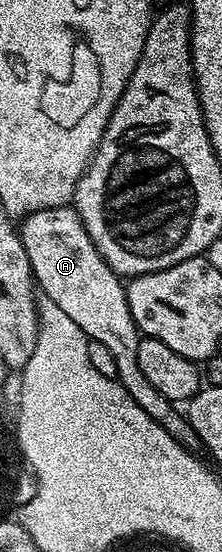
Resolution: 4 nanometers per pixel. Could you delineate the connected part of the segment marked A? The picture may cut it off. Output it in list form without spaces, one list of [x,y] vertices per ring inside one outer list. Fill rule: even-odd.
[[[60,205],[56,209],[34,211],[19,222],[18,232],[22,239],[22,247],[26,247],[26,255],[30,259],[32,275],[39,292],[47,300],[53,301],[69,319],[74,319],[74,323],[78,323],[78,327],[82,327],[82,331],[89,341],[103,343],[110,350],[116,368],[115,378],[120,382],[120,386],[132,396],[134,403],[138,403],[138,407],[142,407],[142,411],[146,411],[146,415],[150,415],[150,419],[158,422],[179,445],[184,446],[185,449],[195,450],[198,438],[196,432],[190,427],[187,416],[181,410],[179,413],[176,410],[179,408],[173,402],[168,401],[166,395],[162,395],[162,391],[158,391],[158,387],[153,387],[150,379],[146,379],[146,375],[142,375],[142,367],[138,367],[138,343],[142,334],[134,323],[134,315],[130,315],[130,303],[125,282],[108,266],[106,259],[102,259],[102,255],[94,247],[94,243],[82,223],[82,219],[76,214],[75,208]]]

